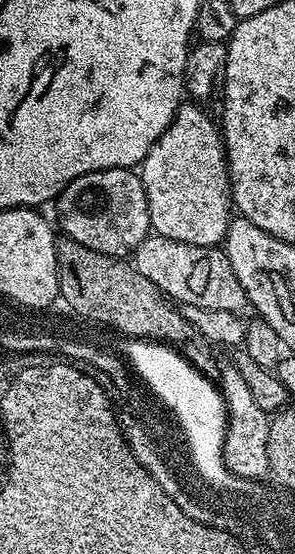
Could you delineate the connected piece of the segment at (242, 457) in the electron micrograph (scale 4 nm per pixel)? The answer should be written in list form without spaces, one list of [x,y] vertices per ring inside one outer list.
[[[232,364],[222,365],[219,370],[219,389],[225,402],[228,418],[225,426],[225,442],[222,444],[222,456],[225,458],[225,469],[237,473],[241,477],[254,480],[264,479],[270,473],[267,456],[267,440],[271,415],[259,408],[243,376],[239,376],[239,368]]]

